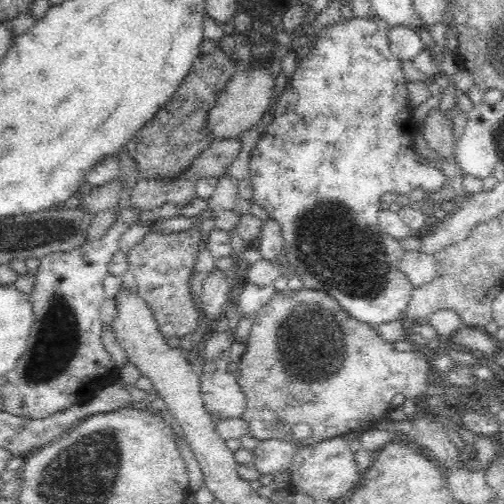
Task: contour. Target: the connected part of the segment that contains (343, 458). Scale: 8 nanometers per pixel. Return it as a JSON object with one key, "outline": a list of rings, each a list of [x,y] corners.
{"outline":[[[336,437],[314,446],[300,447],[294,455],[289,471],[292,473],[290,490],[320,498],[342,498],[350,495],[360,485],[362,472],[359,470],[355,454],[350,451],[348,441]]]}

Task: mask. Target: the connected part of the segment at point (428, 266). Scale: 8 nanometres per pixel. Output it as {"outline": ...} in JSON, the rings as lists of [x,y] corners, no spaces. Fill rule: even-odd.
{"outline":[[[410,251],[405,252],[400,269],[414,289],[424,288],[436,278],[437,262],[422,252]]]}

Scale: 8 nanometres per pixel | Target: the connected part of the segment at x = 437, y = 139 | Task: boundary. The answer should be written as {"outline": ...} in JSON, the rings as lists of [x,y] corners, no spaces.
{"outline":[[[438,108],[432,109],[426,115],[422,129],[426,142],[445,159],[451,159],[455,138],[448,113]]]}

